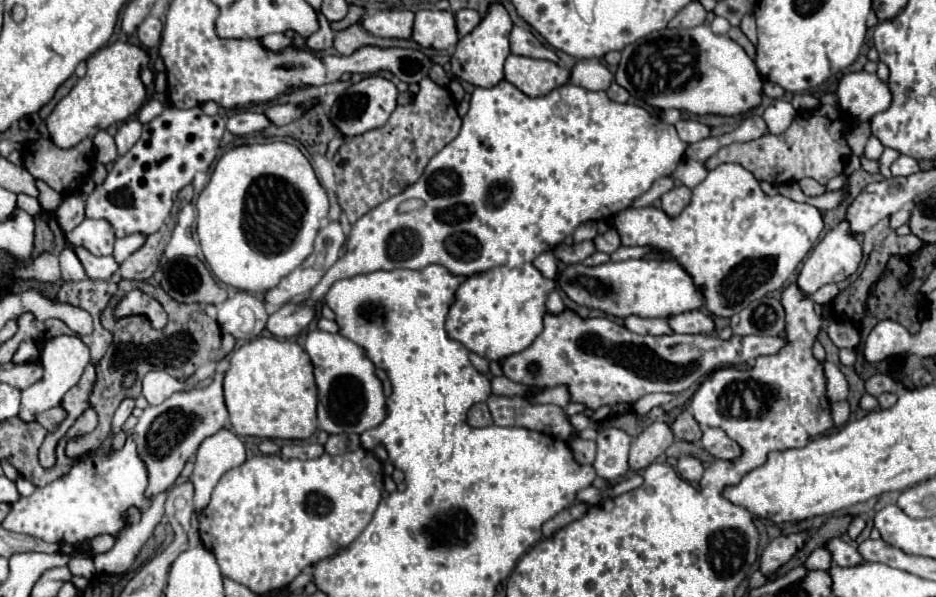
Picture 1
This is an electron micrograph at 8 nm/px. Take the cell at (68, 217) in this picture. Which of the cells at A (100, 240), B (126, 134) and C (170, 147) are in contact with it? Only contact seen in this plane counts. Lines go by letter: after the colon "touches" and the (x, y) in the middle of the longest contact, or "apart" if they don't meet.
A: touches (75, 226)
B: apart
C: touches (84, 206)

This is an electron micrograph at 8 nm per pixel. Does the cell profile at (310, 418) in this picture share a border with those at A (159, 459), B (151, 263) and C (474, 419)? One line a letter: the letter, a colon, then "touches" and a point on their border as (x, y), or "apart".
A: touches (224, 399)
B: apart
C: apart

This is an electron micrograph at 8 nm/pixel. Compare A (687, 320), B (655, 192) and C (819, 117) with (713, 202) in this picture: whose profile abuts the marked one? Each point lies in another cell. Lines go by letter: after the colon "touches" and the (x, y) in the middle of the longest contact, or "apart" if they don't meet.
A: touches (707, 313)
B: touches (642, 206)
C: touches (738, 164)

